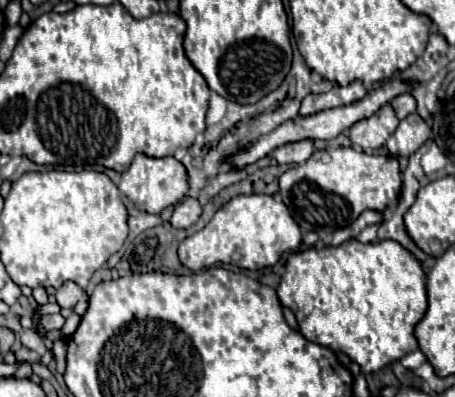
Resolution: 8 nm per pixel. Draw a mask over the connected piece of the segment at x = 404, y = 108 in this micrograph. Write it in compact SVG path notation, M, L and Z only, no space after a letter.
M404 92L404 94L396 96L390 104L392 104L392 108L394 108L394 112L396 112L396 116L398 116L400 120L406 118L408 114L416 112L416 100L414 100L414 96L412 96L410 92Z

